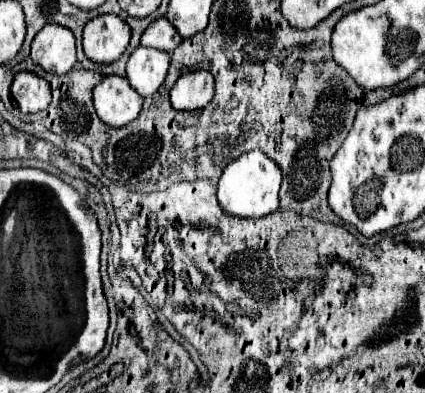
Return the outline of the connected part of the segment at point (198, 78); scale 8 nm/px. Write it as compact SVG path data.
M208 71L184 73L170 89L172 107L178 111L194 111L206 107L214 97L214 77Z

